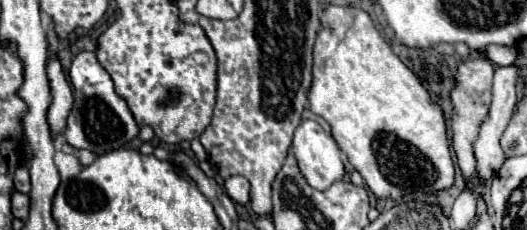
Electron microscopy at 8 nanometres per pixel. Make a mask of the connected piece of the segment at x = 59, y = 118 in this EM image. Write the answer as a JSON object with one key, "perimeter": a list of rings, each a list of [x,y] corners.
{"perimeter":[[[58,58],[48,60],[48,78],[50,78],[50,88],[52,88],[52,104],[48,108],[48,124],[52,134],[58,134],[66,128],[66,118],[72,110],[72,88],[68,86]]]}

